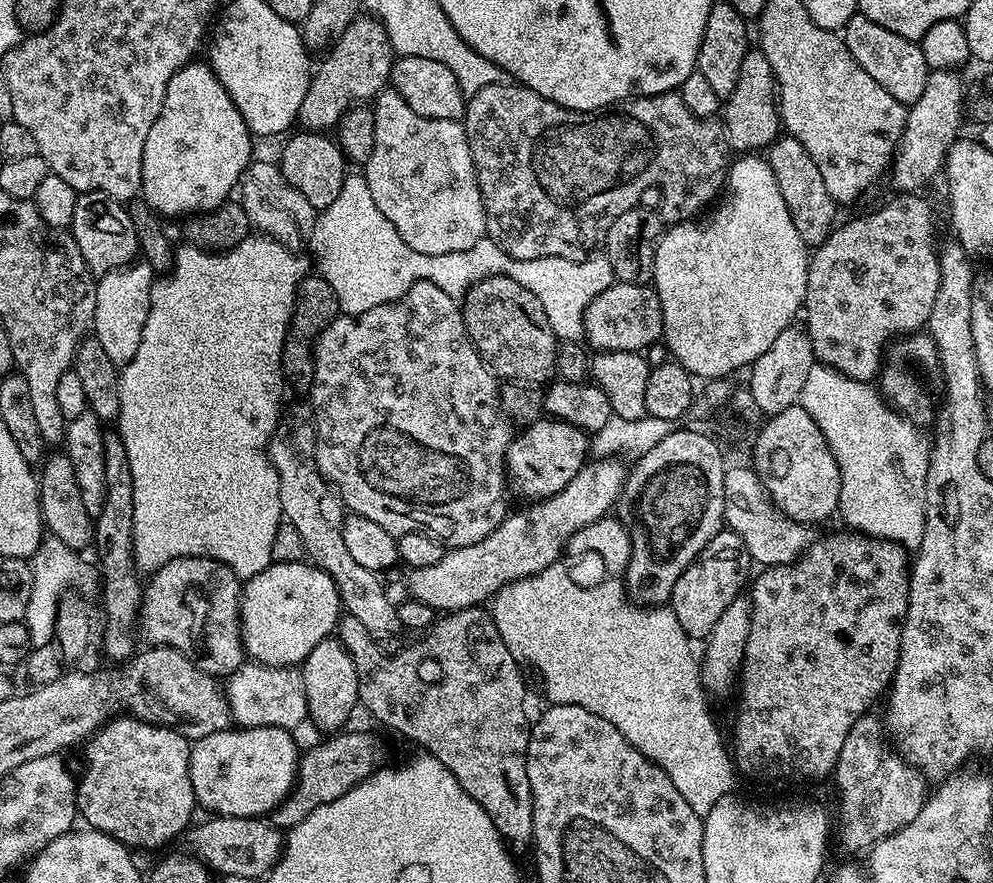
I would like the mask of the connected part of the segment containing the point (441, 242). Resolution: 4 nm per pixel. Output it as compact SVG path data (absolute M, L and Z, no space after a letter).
M391 90L379 92L370 107L374 114L374 150L368 163L363 165L362 175L370 186L370 194L378 210L390 218L402 242L424 254L441 256L470 250L474 242L485 239L484 203L463 123L459 120L422 118L422 114L414 114L397 92Z

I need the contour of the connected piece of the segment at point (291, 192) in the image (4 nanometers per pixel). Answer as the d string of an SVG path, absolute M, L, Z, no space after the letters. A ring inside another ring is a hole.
M253 159L238 185L238 200L246 210L249 225L257 233L269 236L293 250L299 249L300 239L309 235L314 223L314 210L310 202L306 202L306 198L302 198L302 194L298 194L290 182L286 182L273 161L271 164L268 160Z

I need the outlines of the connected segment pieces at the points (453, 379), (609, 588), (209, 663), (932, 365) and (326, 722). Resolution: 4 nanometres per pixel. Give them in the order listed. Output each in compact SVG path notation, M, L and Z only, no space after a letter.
M419 280L406 290L402 298L389 304L374 306L374 310L366 310L357 316L337 316L330 326L316 339L314 358L314 382L310 393L312 418L316 426L316 465L324 479L332 485L349 513L370 518L370 522L378 522L382 530L392 533L399 538L404 536L404 508L436 512L436 524L448 522L448 528L436 530L436 539L448 548L470 546L474 542L482 542L489 536L504 517L509 515L508 492L506 483L506 465L508 463L508 447L514 439L514 425L504 415L500 407L500 384L491 368L480 357L480 352L472 344L464 325L464 314L461 305L442 286L434 286L429 280Z
M560 562L551 564L538 574L510 582L496 591L496 595L490 601L490 615L494 626L498 626L498 634L502 634L502 642L506 642L508 649L515 652L517 657L523 658L525 661L527 661L526 659L530 660L540 670L540 678L544 682L544 692L548 695L547 703L549 705L582 706L582 710L590 710L590 714L598 714L598 718L606 718L606 722L610 722L610 726L614 726L614 730L618 730L618 734L622 734L622 738L626 738L626 742L634 745L644 757L657 764L667 774L674 782L674 786L677 787L678 794L682 794L682 798L686 798L686 802L690 805L690 810L694 810L694 814L698 814L701 818L706 817L720 798L733 791L734 760L729 749L728 752L724 749L724 740L720 737L720 732L716 729L711 714L708 713L707 702L709 703L709 701L706 699L704 688L700 685L700 666L697 653L696 656L692 653L693 641L684 633L682 626L678 626L678 618L672 612L671 607L641 606L636 602L631 604L628 601L630 596L625 585L616 578L604 578L601 584L592 584L587 588L586 585L579 584L562 565L563 563Z
M187 556L166 562L157 572L151 573L152 580L143 585L139 615L144 620L144 632L156 646L173 648L190 658L204 672L217 678L227 678L245 663L244 639L240 636L240 598L242 581L230 570L228 564L212 560L208 556Z
M927 334L901 336L888 345L884 353L884 363L880 365L878 388L885 400L900 415L917 426L931 425L938 416L938 400L932 397L932 380L941 375L940 359L936 344Z
M329 638L318 642L314 650L305 658L302 671L306 686L306 702L308 703L308 720L316 723L324 734L332 734L343 729L348 715L358 708L358 670L339 638Z

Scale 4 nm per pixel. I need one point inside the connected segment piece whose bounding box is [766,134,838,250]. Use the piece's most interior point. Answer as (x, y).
(813, 212)

